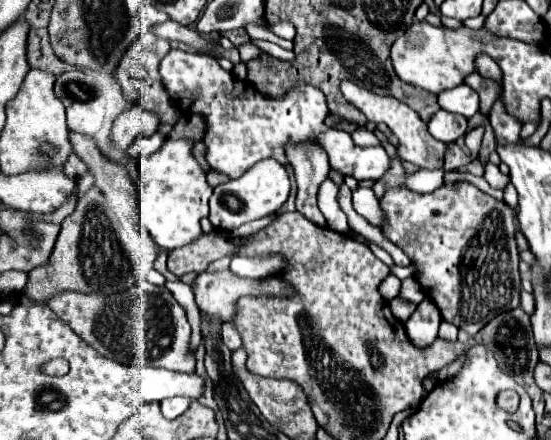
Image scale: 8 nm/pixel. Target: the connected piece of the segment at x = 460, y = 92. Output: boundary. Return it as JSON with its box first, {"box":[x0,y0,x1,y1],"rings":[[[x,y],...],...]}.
{"box":[439,84,479,118],"rings":[[[461,84],[451,90],[443,90],[439,96],[439,106],[447,112],[457,112],[471,118],[479,110],[479,96],[467,84]]]}

